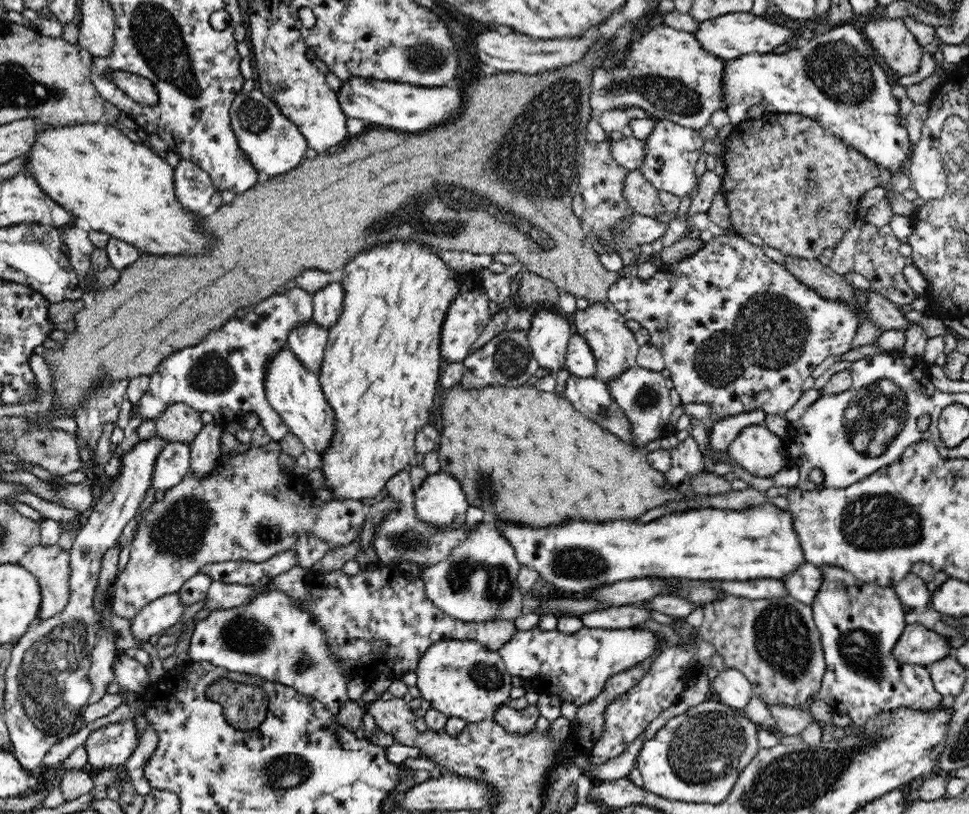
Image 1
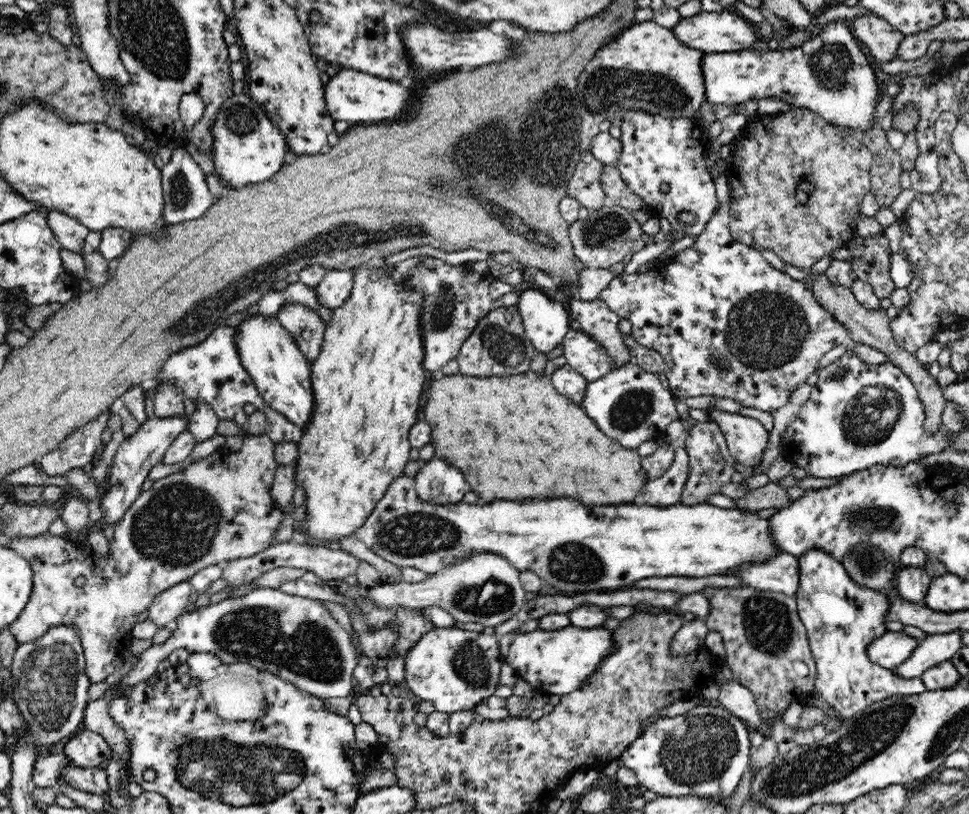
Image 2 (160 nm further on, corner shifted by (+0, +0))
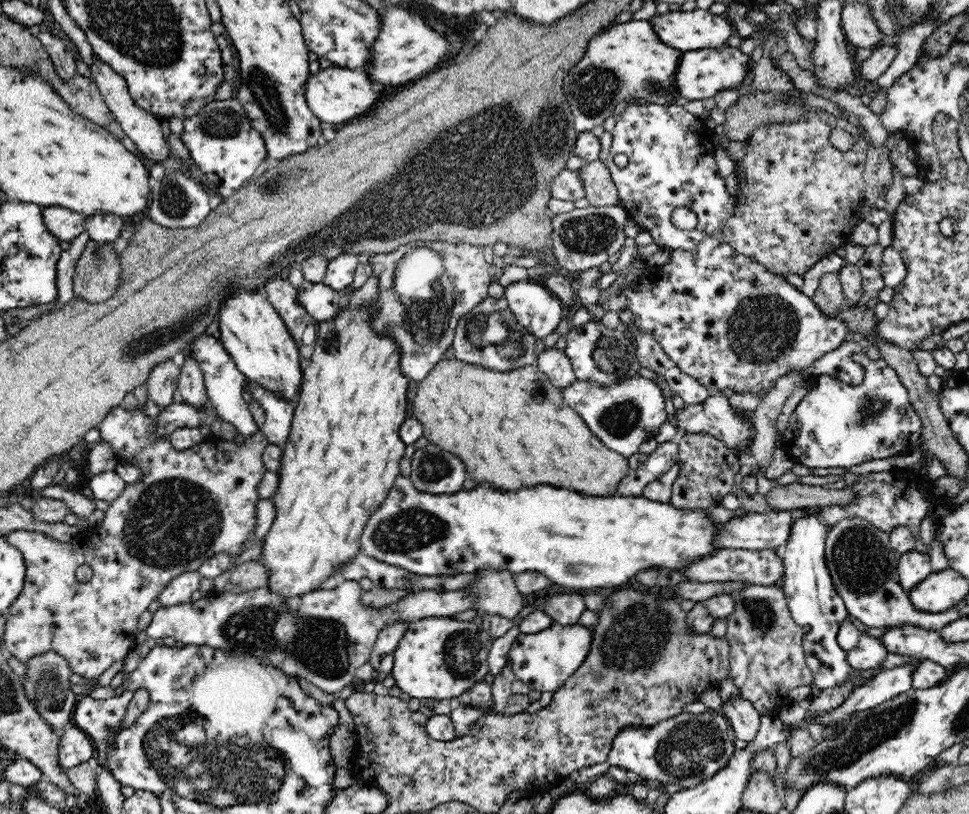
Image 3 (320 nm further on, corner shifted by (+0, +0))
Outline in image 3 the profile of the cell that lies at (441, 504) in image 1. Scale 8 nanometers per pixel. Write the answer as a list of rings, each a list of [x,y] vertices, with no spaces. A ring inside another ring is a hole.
[[[429,442],[413,453],[408,477],[420,492],[454,494],[466,480],[466,468],[452,452]]]

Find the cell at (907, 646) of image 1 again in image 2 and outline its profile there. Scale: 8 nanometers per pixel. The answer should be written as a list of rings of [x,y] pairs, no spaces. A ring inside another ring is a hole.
[[[887,632],[880,638],[874,638],[868,646],[868,659],[886,669],[900,666],[916,648],[920,641],[903,632]]]

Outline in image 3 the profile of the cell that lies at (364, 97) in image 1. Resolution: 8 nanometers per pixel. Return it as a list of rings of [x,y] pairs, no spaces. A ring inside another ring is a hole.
[[[330,66],[307,78],[304,98],[308,108],[321,122],[340,126],[374,108],[378,102],[378,92],[382,92],[382,86],[376,86],[364,70]]]

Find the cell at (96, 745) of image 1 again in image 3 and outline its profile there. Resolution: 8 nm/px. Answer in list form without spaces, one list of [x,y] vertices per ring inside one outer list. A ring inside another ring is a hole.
[[[72,727],[66,732],[61,732],[60,737],[58,765],[60,765],[62,771],[67,772],[70,768],[79,766],[88,762],[90,758],[96,757],[92,739],[81,729]]]

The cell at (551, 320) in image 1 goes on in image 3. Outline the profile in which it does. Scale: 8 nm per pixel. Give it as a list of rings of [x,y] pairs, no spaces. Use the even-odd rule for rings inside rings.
[[[535,280],[512,282],[504,298],[516,320],[536,338],[544,338],[558,326],[564,304]]]

